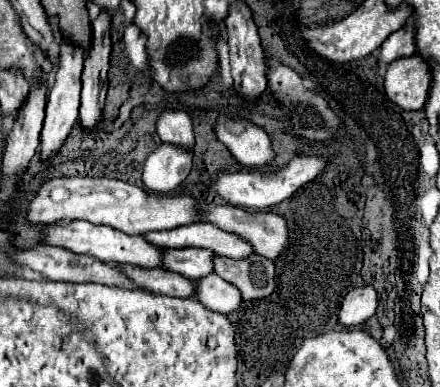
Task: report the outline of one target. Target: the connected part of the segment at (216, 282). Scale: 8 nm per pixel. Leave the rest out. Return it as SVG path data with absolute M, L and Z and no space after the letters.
M211 273L209 277L203 277L195 281L195 295L201 305L207 309L213 309L217 313L231 313L241 303L241 293L233 285L229 285L225 279Z

